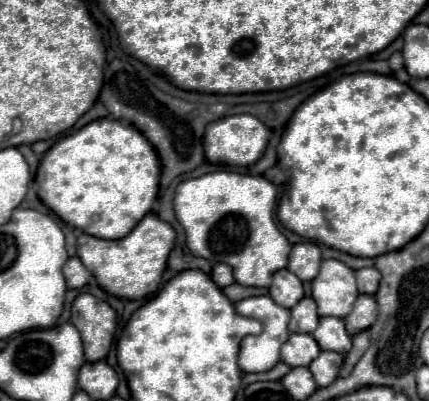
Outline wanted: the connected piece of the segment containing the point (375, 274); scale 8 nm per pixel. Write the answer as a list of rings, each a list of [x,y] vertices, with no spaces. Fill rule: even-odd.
[[[365,267],[355,271],[357,277],[357,287],[359,293],[367,293],[367,295],[375,295],[379,289],[379,281],[381,281],[381,273],[375,267]]]

